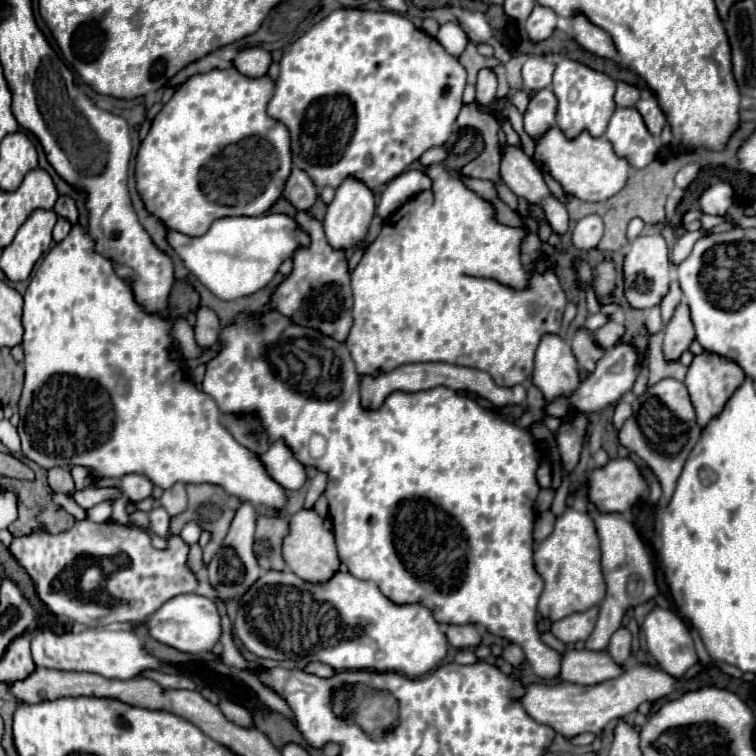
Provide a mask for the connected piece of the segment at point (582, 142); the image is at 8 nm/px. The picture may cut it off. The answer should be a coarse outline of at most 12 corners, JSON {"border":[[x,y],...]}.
{"border":[[558,125],[536,139],[532,161],[566,195],[616,195],[630,165],[606,137],[568,139]]}

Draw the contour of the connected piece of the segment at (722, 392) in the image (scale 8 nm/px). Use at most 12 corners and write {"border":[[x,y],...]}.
{"border":[[718,353],[694,355],[686,387],[704,427],[746,379]]}

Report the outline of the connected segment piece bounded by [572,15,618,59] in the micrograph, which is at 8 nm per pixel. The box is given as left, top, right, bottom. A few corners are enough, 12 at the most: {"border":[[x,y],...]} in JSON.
{"border":[[572,19],[576,41],[590,53],[614,59],[614,41],[606,31],[588,23]]}

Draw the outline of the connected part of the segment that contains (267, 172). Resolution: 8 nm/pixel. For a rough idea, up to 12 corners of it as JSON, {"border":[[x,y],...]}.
{"border":[[268,75],[190,77],[136,155],[146,209],[204,235],[276,205]]}

